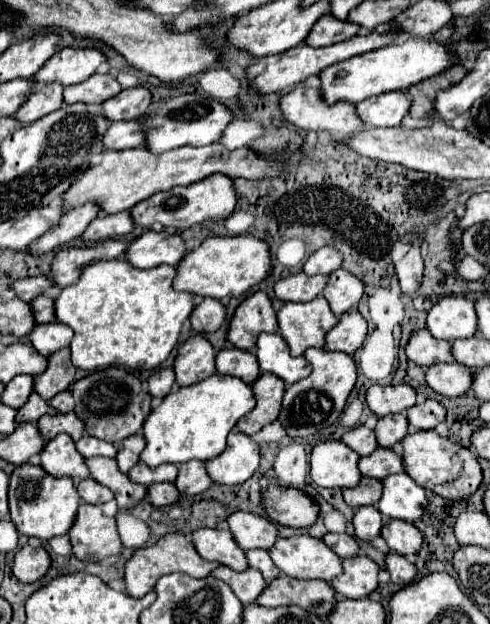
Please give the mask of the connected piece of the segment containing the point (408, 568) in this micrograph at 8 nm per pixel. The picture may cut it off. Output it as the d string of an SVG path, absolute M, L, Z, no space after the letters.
M388 552L386 554L386 570L392 576L392 582L396 584L410 584L416 576L416 566L412 562L408 562L404 556L396 554L396 552Z

